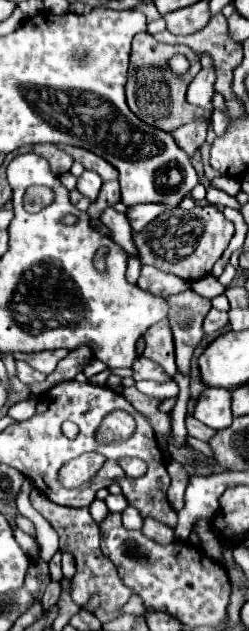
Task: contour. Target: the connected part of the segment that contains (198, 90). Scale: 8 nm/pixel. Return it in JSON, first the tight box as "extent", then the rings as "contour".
{"extent":[188,54,214,110],"contour":[[[206,54],[200,56],[200,62],[202,62],[202,70],[198,72],[198,76],[192,80],[188,88],[188,100],[196,106],[212,110],[210,98],[214,94],[214,88],[212,88],[214,86],[214,62]]]}

